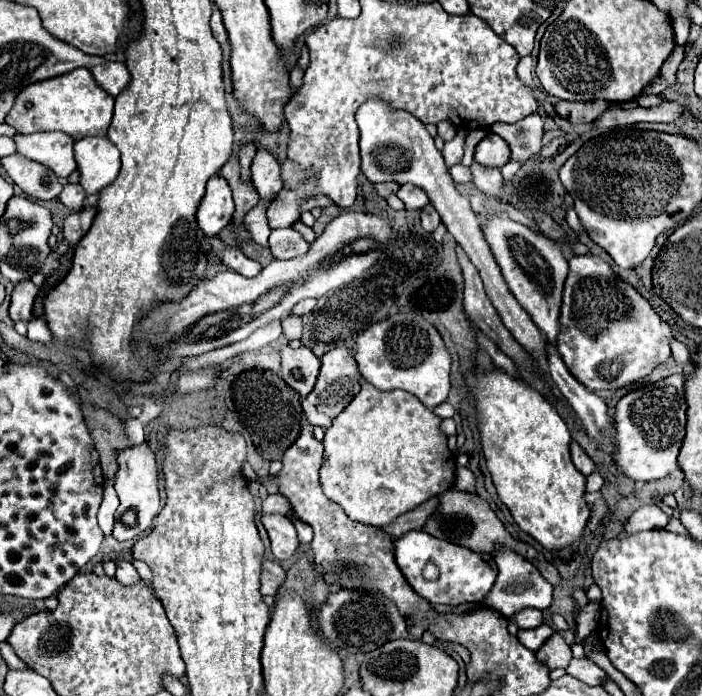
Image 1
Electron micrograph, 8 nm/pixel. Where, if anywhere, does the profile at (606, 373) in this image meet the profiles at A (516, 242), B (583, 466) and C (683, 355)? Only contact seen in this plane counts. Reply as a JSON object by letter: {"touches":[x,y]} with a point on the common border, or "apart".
{"A":{"touches":[561,303]},"B":"apart","C":{"touches":[669,345]}}

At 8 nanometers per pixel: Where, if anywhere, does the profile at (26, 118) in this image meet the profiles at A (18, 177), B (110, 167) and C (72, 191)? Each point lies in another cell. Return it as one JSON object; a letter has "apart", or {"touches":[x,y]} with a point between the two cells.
{"A":"apart","B":{"touches":[90,136]},"C":"apart"}

